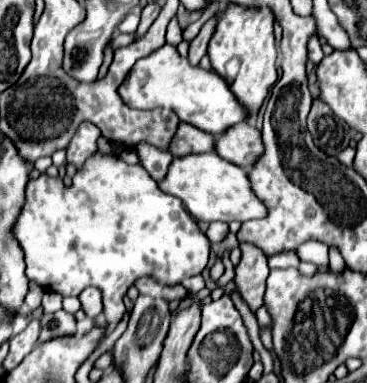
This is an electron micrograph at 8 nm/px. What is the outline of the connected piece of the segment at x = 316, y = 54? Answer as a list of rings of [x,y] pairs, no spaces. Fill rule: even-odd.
[[[317,34],[309,36],[309,42],[307,42],[307,56],[309,56],[309,60],[311,60],[311,62],[315,62],[315,64],[319,64],[319,60],[325,56],[325,54],[323,54],[323,50],[321,50],[319,36],[317,36]]]

